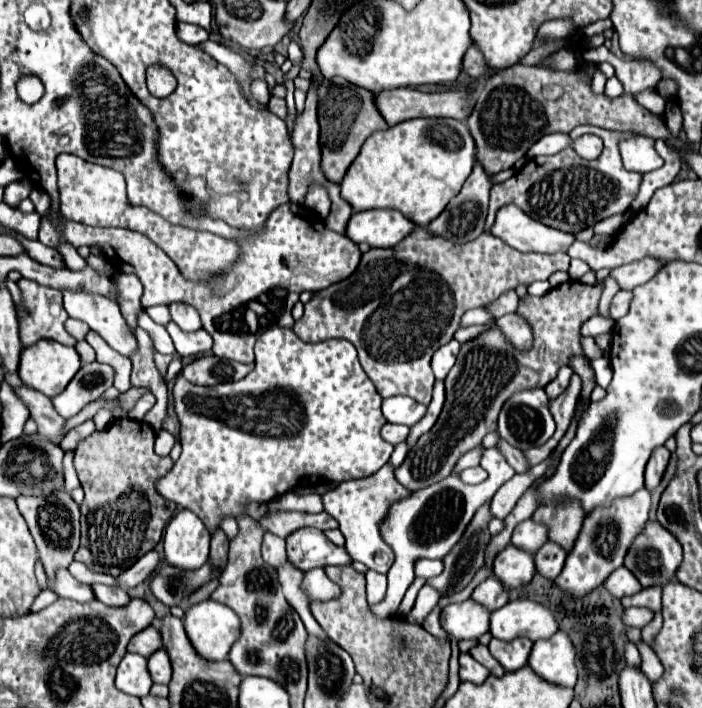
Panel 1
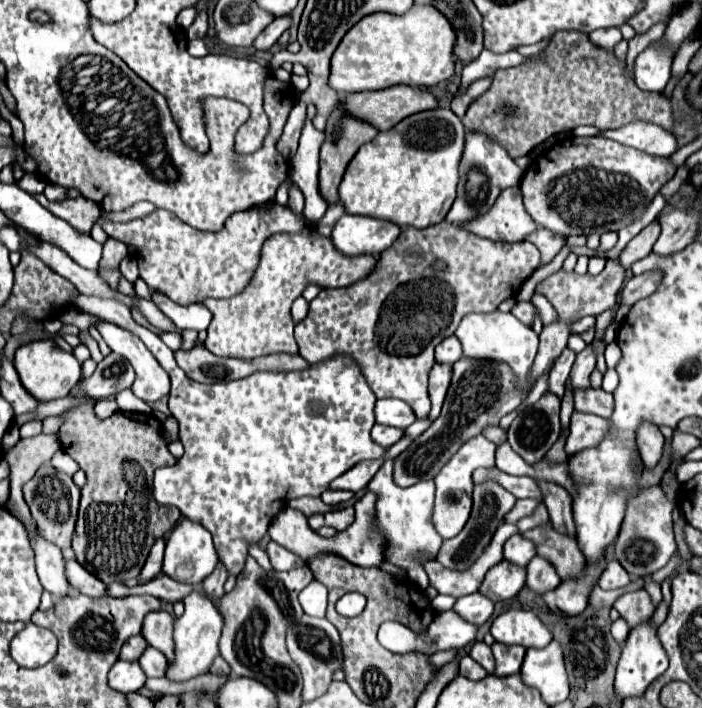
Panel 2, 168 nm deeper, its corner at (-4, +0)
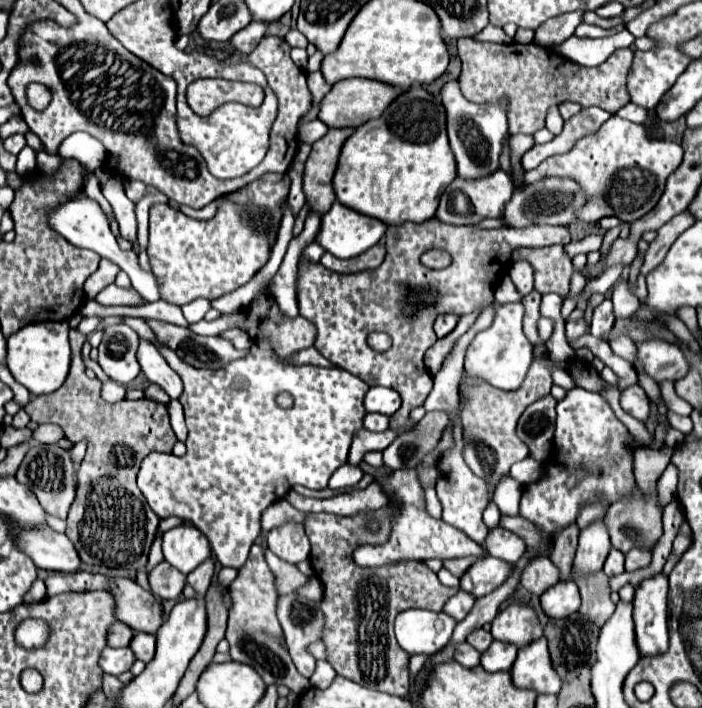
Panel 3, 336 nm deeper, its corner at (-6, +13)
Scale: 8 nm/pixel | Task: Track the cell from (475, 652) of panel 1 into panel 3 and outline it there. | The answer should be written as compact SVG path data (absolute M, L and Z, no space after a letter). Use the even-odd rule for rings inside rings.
M477 629L477 631L473 631L473 633L467 637L467 643L469 643L471 647L475 647L479 653L485 651L485 649L491 645L491 641L493 641L493 637L491 637L491 633L485 631L485 629Z

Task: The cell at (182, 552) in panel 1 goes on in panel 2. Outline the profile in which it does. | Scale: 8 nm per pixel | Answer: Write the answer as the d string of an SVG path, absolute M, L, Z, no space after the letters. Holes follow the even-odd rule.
M181 518L179 524L169 534L167 548L165 548L163 572L167 576L171 576L173 580L183 580L187 584L201 584L213 572L217 562L219 562L219 558L217 558L211 534L201 524L189 520L189 518Z

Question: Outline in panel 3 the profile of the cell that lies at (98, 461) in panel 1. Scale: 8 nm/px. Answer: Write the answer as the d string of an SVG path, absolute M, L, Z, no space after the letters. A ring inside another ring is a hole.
M69 329L69 341L71 341L71 369L65 383L55 393L31 397L31 401L25 405L25 411L35 423L59 423L59 427L65 431L65 437L73 443L85 437L89 439L87 455L77 471L77 479L79 479L77 497L69 509L67 529L65 529L65 535L73 541L81 561L89 565L123 567L123 569L137 571L147 563L149 547L159 527L159 517L145 503L145 497L135 485L135 477L143 457L147 457L151 451L173 451L177 437L169 425L167 405L163 403L155 403L151 399L137 399L137 401L123 399L119 403L103 401L101 381L89 379L85 375L85 363L81 359L81 347L87 341L87 335L83 335L79 329Z

